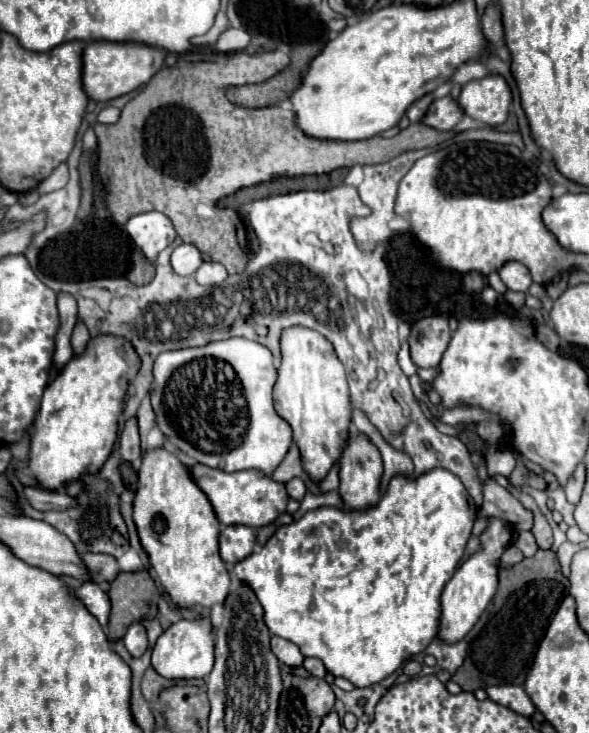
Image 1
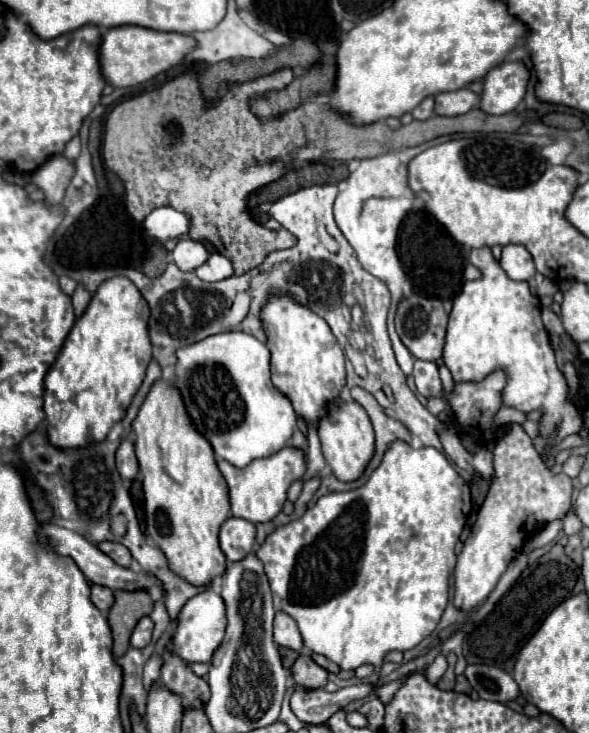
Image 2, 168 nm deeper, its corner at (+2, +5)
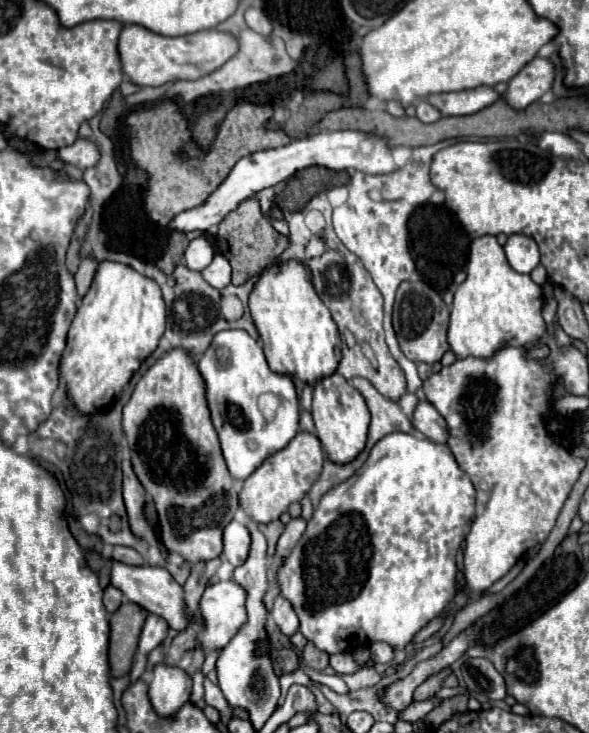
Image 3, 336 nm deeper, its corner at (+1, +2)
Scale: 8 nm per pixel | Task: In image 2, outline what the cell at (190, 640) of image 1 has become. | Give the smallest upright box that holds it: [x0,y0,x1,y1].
[165,589,227,663]

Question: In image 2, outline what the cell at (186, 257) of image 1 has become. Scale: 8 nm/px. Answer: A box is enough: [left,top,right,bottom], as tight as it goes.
[171,237,209,271]

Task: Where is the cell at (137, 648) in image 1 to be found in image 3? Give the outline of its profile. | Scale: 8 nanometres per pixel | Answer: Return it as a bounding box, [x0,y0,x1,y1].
[130,614,168,683]

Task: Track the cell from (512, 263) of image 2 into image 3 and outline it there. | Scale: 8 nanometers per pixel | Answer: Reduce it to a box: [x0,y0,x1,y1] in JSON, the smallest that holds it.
[504,234,540,274]

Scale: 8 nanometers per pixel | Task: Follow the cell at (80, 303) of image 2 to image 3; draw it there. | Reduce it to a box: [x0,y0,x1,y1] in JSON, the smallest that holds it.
[74,258,98,298]

